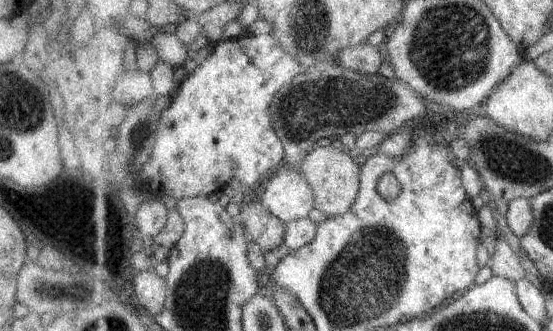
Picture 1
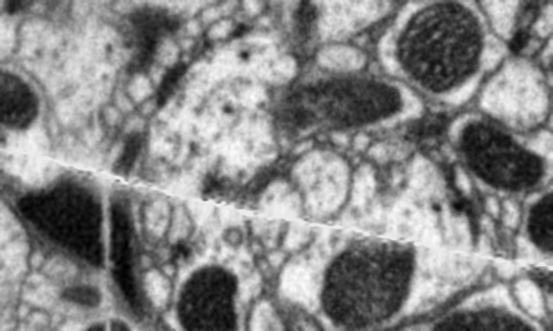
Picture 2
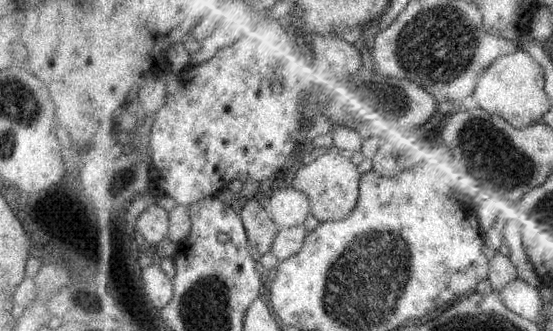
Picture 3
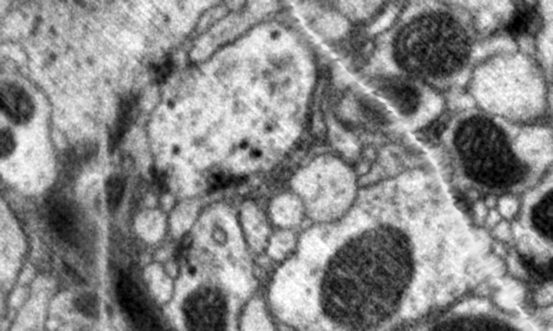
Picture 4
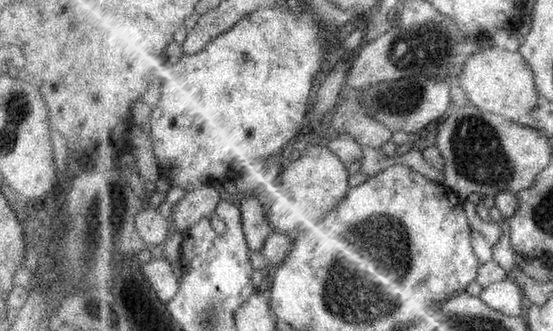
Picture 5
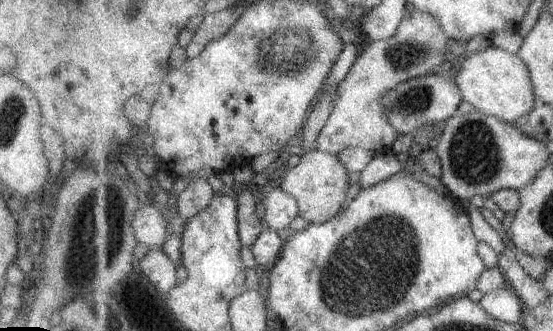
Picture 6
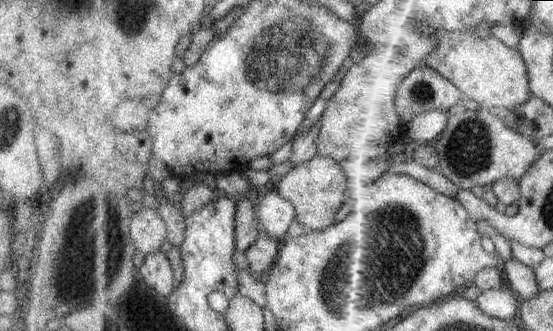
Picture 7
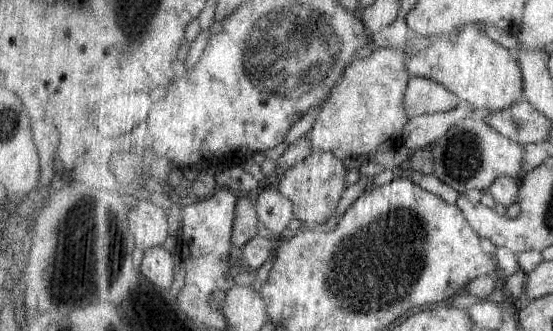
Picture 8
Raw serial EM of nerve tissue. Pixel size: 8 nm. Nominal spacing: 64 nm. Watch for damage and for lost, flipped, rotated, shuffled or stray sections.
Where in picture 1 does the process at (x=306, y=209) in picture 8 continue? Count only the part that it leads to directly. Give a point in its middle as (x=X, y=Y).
(x=336, y=178)

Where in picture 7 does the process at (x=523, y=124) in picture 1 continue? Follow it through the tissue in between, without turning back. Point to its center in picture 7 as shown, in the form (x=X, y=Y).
(x=487, y=70)

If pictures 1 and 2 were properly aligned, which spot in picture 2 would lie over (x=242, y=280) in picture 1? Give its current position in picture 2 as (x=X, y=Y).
(x=248, y=281)

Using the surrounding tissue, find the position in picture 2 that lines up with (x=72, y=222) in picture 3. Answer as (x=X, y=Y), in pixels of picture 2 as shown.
(x=74, y=220)

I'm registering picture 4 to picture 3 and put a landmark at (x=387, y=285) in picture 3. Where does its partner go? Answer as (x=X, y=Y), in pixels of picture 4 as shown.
(x=385, y=285)

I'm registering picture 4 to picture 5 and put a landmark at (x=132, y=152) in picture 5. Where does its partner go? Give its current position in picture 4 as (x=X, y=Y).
(x=131, y=152)

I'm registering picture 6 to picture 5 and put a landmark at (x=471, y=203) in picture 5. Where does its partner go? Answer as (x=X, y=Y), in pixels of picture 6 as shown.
(x=474, y=206)

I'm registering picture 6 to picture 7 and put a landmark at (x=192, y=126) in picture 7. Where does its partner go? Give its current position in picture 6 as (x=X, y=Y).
(x=193, y=120)

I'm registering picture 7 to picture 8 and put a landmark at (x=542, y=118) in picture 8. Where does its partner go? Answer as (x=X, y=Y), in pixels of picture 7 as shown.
(x=543, y=112)

